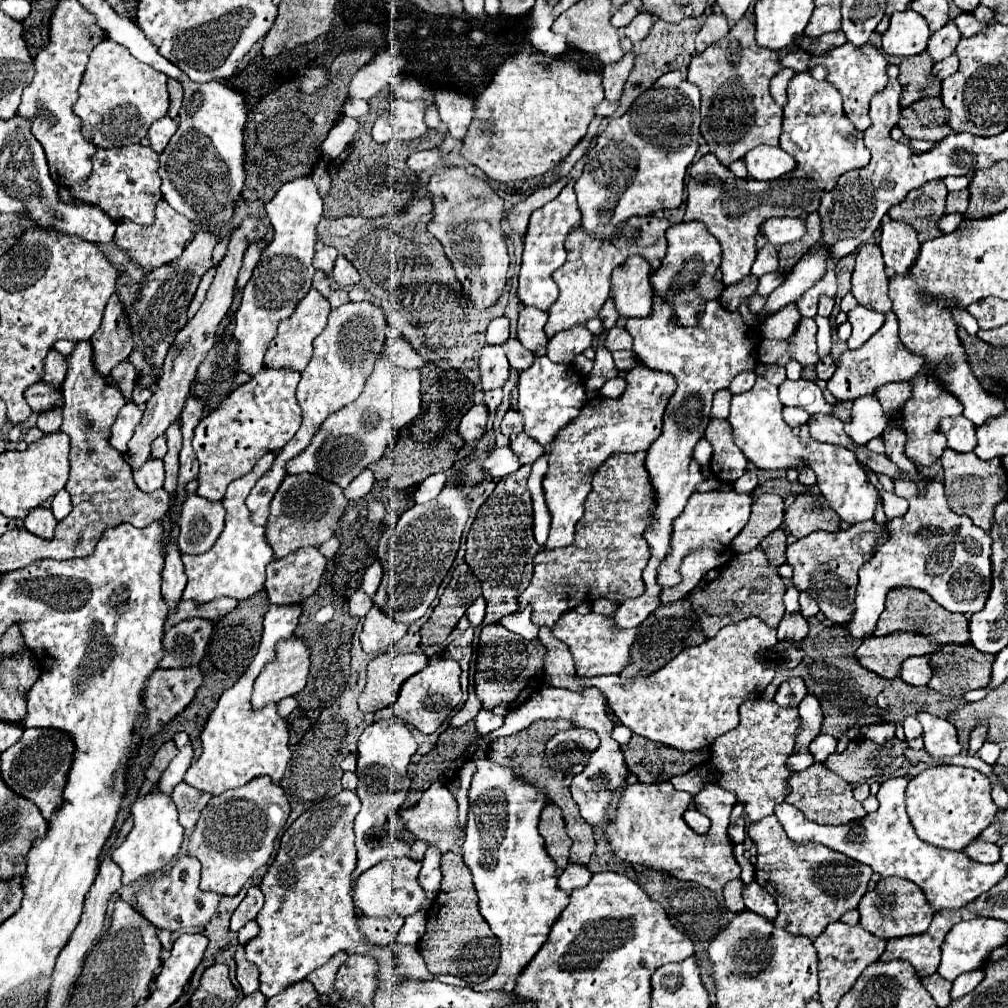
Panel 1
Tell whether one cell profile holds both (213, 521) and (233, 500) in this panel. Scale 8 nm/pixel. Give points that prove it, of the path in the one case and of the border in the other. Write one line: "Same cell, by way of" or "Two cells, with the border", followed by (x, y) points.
Two cells, with the border (183, 554), (195, 555), (205, 553), (216, 543), (220, 533), (224, 530), (226, 514), (221, 500)

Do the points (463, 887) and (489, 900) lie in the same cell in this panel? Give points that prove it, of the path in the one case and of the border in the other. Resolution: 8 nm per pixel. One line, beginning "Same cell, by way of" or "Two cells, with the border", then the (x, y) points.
Two cells, with the border (460, 852), (462, 861), (468, 866), (472, 874), (474, 887), (479, 899), (480, 915), (488, 922), (492, 933), (499, 939), (500, 954)

